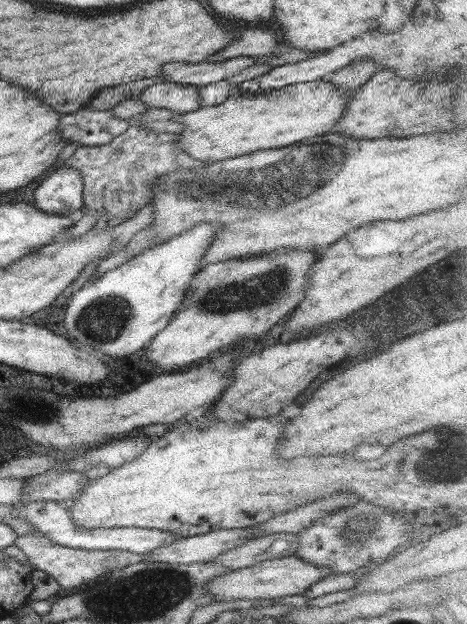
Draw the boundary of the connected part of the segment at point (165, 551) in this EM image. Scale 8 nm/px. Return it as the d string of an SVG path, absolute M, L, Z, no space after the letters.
M234 528L212 530L207 534L196 534L188 537L178 537L171 544L158 546L149 552L142 561L157 561L170 563L209 562L216 556L231 550L248 540L261 535L254 535L252 528Z

